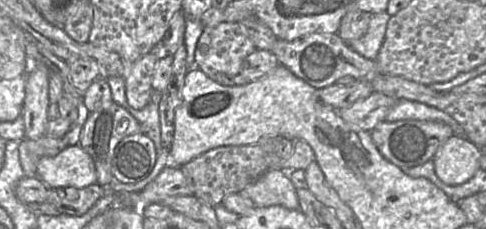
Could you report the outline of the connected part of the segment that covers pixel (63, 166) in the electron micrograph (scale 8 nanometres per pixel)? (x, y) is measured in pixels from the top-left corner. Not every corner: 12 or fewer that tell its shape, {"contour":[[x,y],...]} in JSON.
{"contour":[[79,144],[42,157],[36,177],[51,188],[97,182],[93,158]]}

